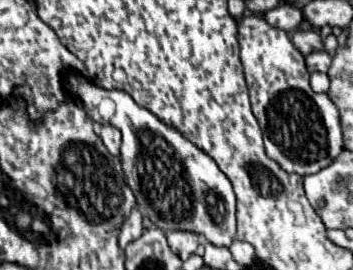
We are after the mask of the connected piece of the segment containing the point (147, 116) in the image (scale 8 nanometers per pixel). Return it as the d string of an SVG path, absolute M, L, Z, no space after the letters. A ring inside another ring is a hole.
M68 76L68 88L76 96L92 120L104 124L98 114L102 98L110 98L116 104L116 114L108 124L122 132L120 160L126 174L126 184L132 188L142 212L164 232L184 230L204 234L214 246L230 246L236 238L236 196L230 180L220 172L216 162L188 142L180 132L160 122L150 110L138 106L122 90L104 90L84 76ZM196 156L196 176L186 168L186 158Z

